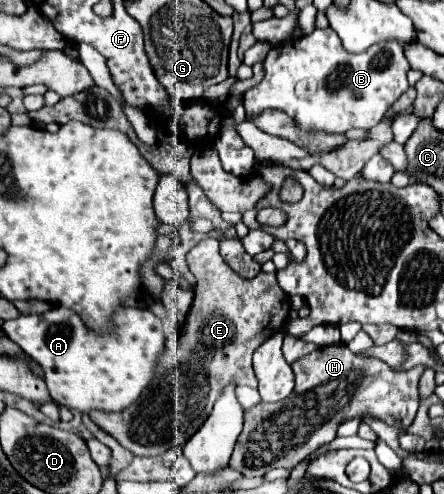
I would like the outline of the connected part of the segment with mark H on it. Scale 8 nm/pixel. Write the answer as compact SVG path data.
M330 344L292 364L296 372L296 388L282 402L260 402L244 414L244 428L238 436L230 468L242 472L246 478L262 476L274 468L292 468L304 460L318 446L334 440L342 422L364 418L366 414L398 428L408 428L418 410L418 378L422 366L398 370L392 374L394 392L374 392L374 360L364 366L364 382L358 398L358 356L346 344Z

